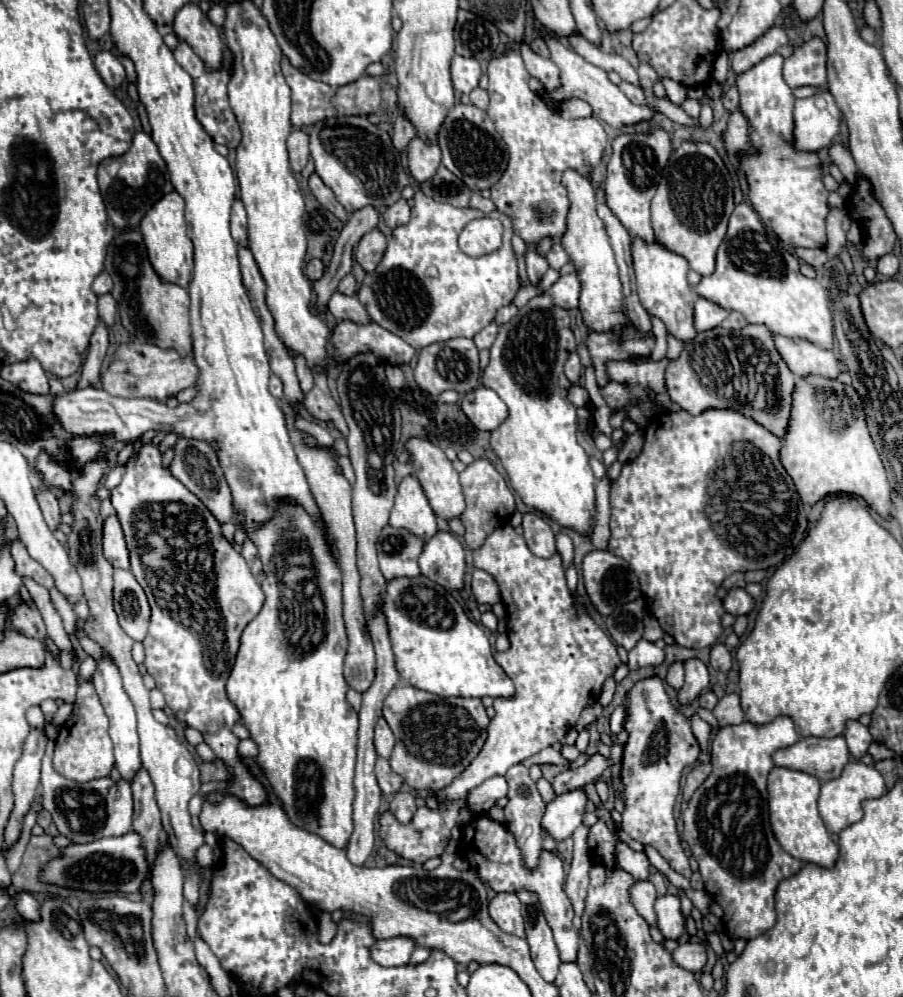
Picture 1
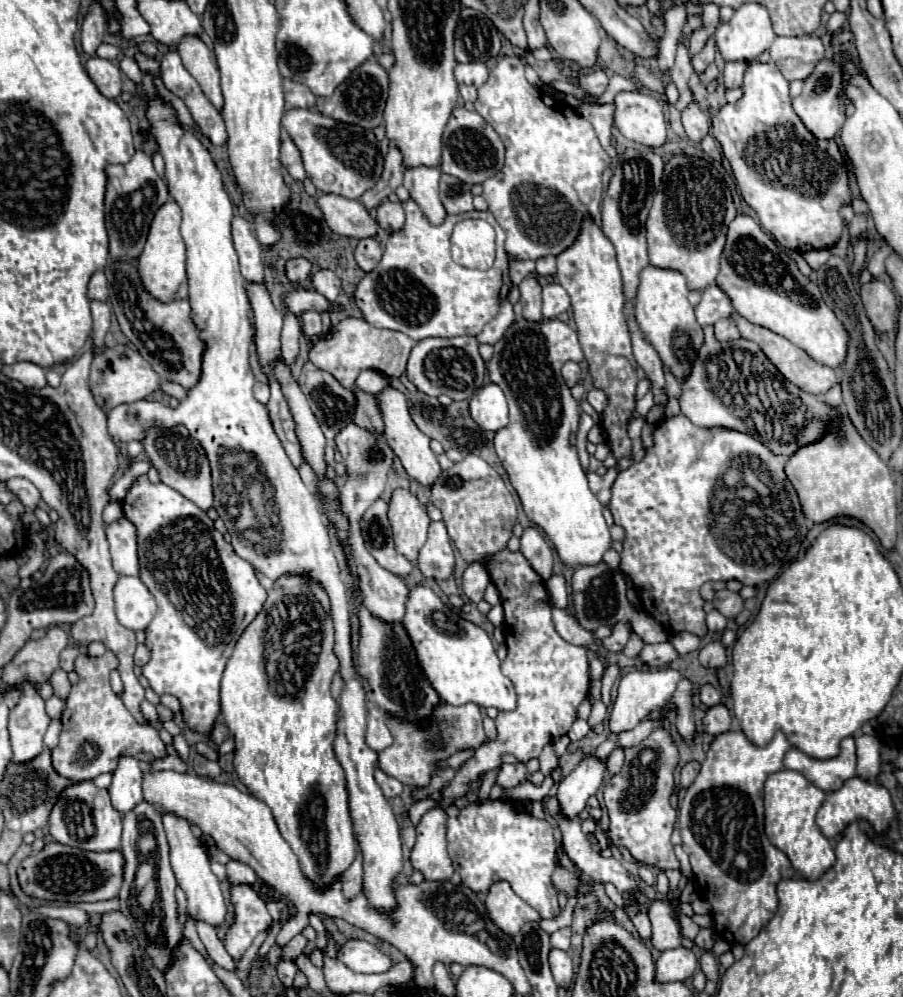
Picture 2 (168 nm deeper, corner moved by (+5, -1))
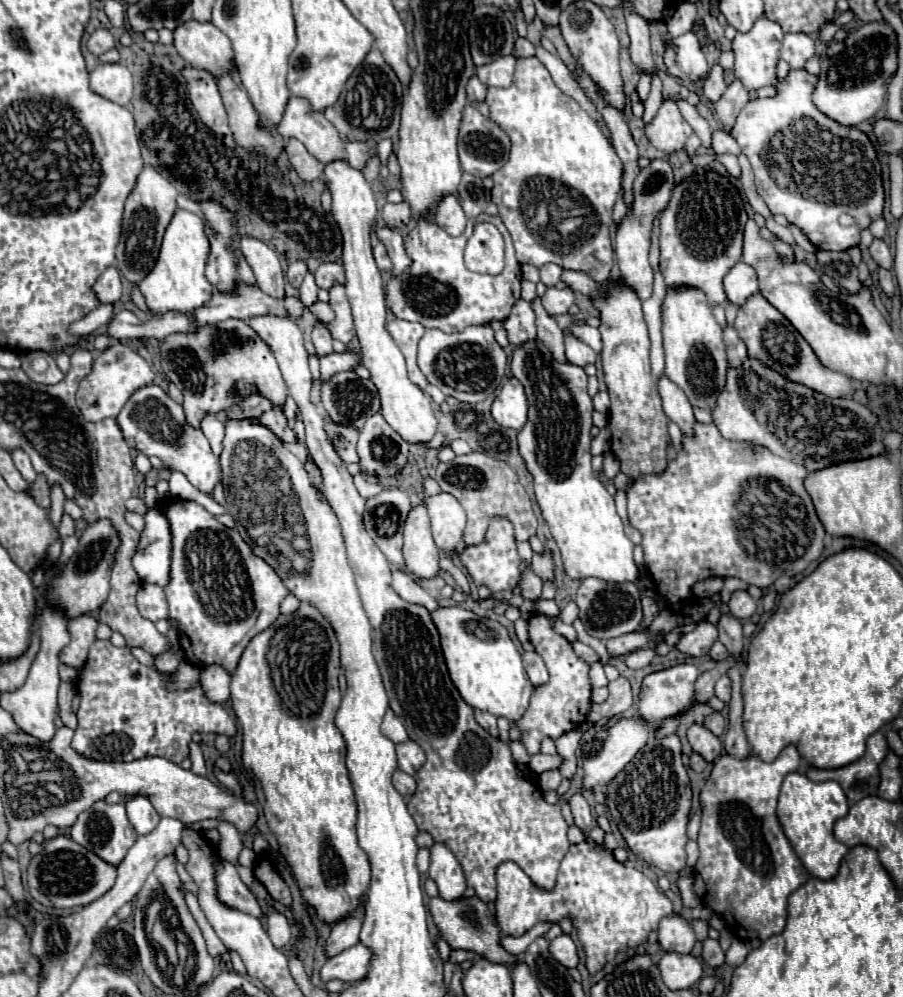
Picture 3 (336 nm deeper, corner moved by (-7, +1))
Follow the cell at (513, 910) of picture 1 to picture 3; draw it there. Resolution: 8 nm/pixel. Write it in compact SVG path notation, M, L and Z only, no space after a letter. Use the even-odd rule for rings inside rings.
M586 841L570 847L558 871L558 883L550 891L534 885L514 861L498 865L496 881L496 921L500 929L518 937L540 921L558 923L564 917L572 919L586 953L586 969L590 975L602 971L618 951L642 945L650 931L658 929L658 921L674 913L672 901L642 871L618 863L604 845L590 847Z

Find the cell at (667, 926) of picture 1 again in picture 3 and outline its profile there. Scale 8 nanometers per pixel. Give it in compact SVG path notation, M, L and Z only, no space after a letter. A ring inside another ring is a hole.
M678 913L664 917L658 927L658 943L664 951L676 951L676 953L690 953L696 937L686 919L682 919Z

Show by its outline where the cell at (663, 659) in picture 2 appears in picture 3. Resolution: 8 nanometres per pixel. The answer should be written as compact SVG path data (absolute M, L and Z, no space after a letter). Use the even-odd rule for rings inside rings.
M700 621L694 631L686 633L680 637L678 641L678 649L690 657L702 657L710 651L712 643L718 641L718 629L716 625L708 623L708 621Z

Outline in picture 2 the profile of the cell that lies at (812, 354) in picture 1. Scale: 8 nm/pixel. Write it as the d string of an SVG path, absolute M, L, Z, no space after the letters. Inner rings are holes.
M732 313L730 319L738 325L740 335L746 337L746 339L750 339L750 341L754 341L754 343L758 343L760 349L766 353L766 357L776 365L776 369L778 369L790 383L794 383L796 387L800 387L802 391L812 393L812 395L822 395L822 393L826 393L832 385L838 383L838 375L836 375L836 371L834 371L832 367L826 367L826 365L816 363L806 351L802 351L800 347L796 347L796 345L790 343L788 339L784 339L784 337L772 333L772 331L766 329L766 327L752 325L752 323L748 323L746 319L742 319L742 317L736 315L736 313Z

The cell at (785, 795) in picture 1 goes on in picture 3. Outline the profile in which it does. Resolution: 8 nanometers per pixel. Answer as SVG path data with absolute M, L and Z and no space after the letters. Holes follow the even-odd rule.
M802 773L786 775L778 799L778 819L794 853L798 855L798 859L802 861L802 865L808 869L810 875L818 879L832 879L838 873L840 863L848 853L848 847L836 841L832 827L838 819L846 817L846 813L848 813L848 799L836 781L816 783Z

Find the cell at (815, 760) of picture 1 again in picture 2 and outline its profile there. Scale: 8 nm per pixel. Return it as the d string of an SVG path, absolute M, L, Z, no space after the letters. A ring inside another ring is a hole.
M842 739L842 749L832 759L814 759L792 747L784 757L784 767L802 773L810 783L822 791L838 789L846 779L856 775L856 747L854 739Z

